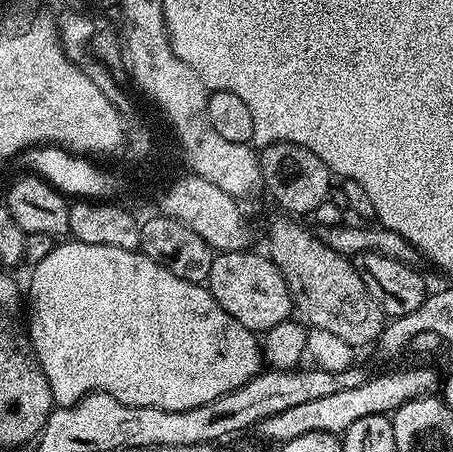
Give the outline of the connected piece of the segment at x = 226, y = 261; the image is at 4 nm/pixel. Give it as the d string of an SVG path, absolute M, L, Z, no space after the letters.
M251 249L217 253L210 264L210 276L206 285L214 300L218 300L218 304L222 304L222 308L226 308L226 312L238 320L238 324L246 324L246 328L254 332L266 332L289 321L294 310L293 301L282 272L269 255L264 252L252 253Z

